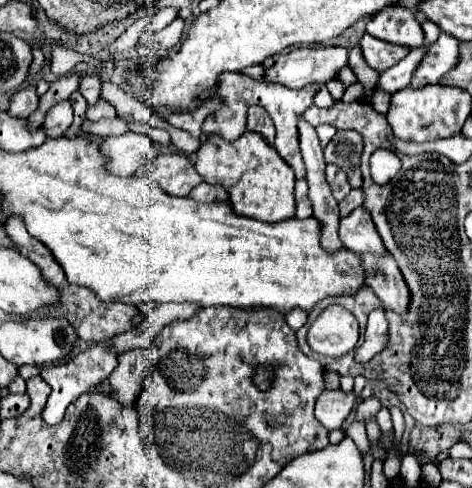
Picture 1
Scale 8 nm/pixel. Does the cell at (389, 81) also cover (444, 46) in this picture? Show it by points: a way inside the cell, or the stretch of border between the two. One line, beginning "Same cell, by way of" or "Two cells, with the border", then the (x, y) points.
Two cells, with the border (410, 86), (414, 74), (418, 72), (419, 65), (422, 65), (423, 57), (426, 57), (430, 44)

